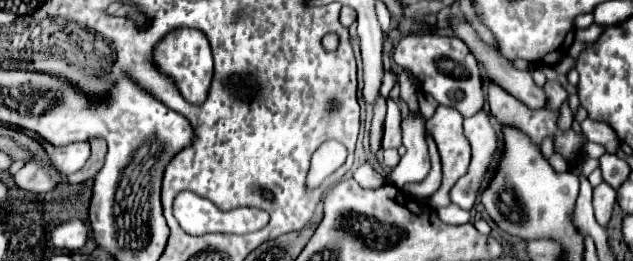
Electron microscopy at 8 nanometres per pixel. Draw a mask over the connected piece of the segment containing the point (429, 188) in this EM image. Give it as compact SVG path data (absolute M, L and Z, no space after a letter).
M426 132L426 141L428 148L430 148L430 174L420 182L402 186L402 192L410 198L430 198L442 184L442 166L440 166L442 162L440 162L440 156L438 156L437 146L428 132Z

